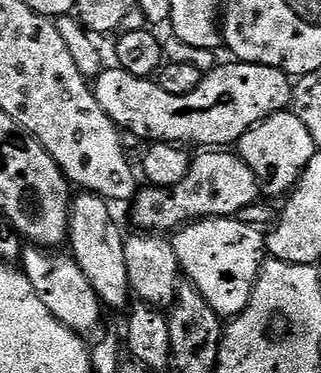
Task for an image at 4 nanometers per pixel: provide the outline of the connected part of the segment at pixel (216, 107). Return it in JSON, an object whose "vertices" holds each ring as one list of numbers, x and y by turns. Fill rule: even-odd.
{"vertices":[[229,61,229,66,220,66,217,70,208,70,202,84,194,88,186,96,170,96,159,81,152,78,139,78,130,72,119,68,104,68,94,79,94,89,98,104,114,120,121,131,137,134,138,137,148,137,152,142,170,142,173,144,189,144,200,146,196,148,228,148,239,143,240,137,257,126,259,122,289,109,292,101,293,83,289,75,284,74,278,66,255,66,249,62]]}

